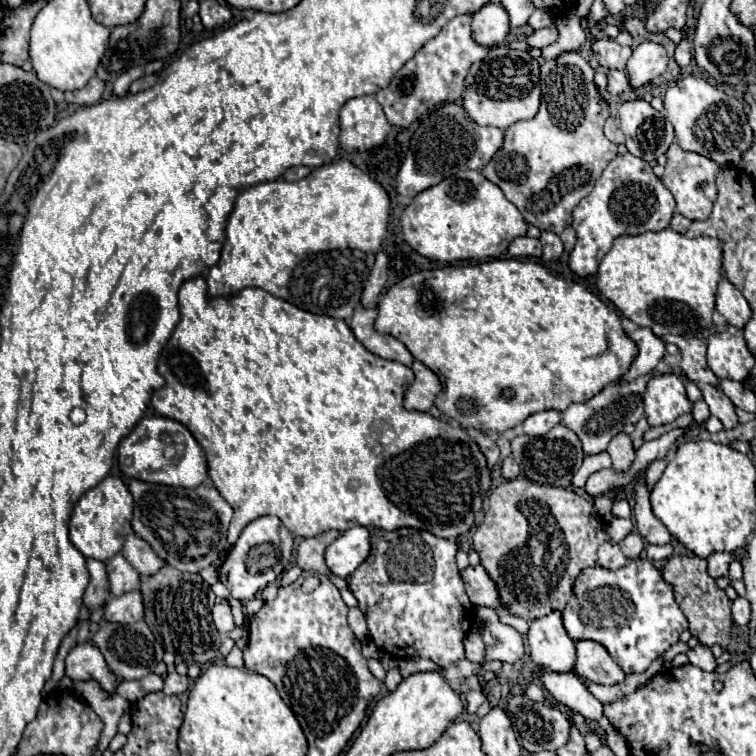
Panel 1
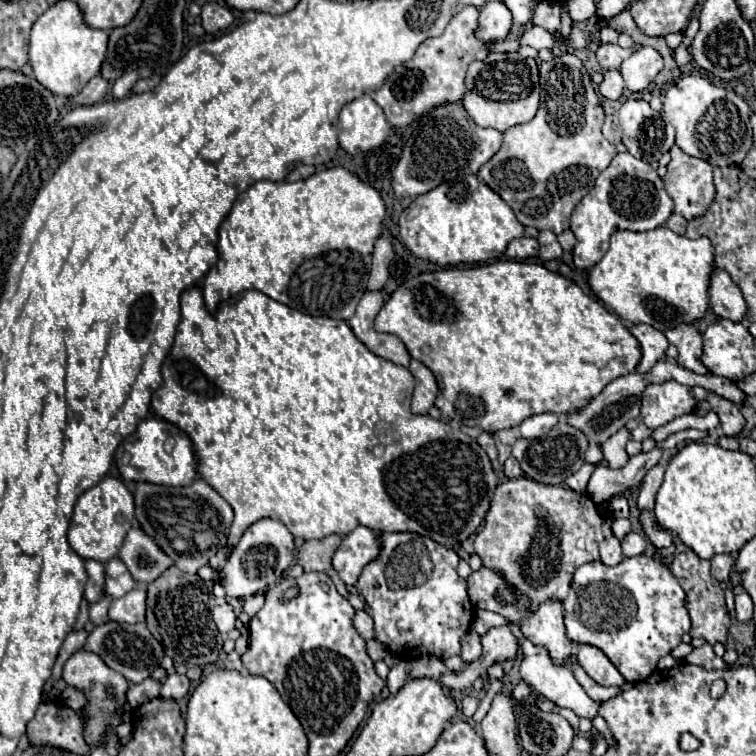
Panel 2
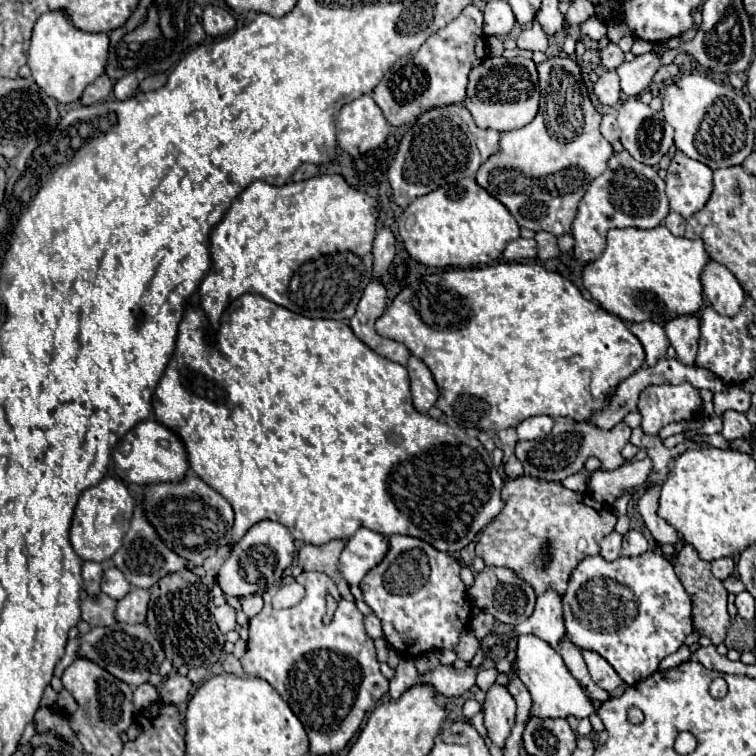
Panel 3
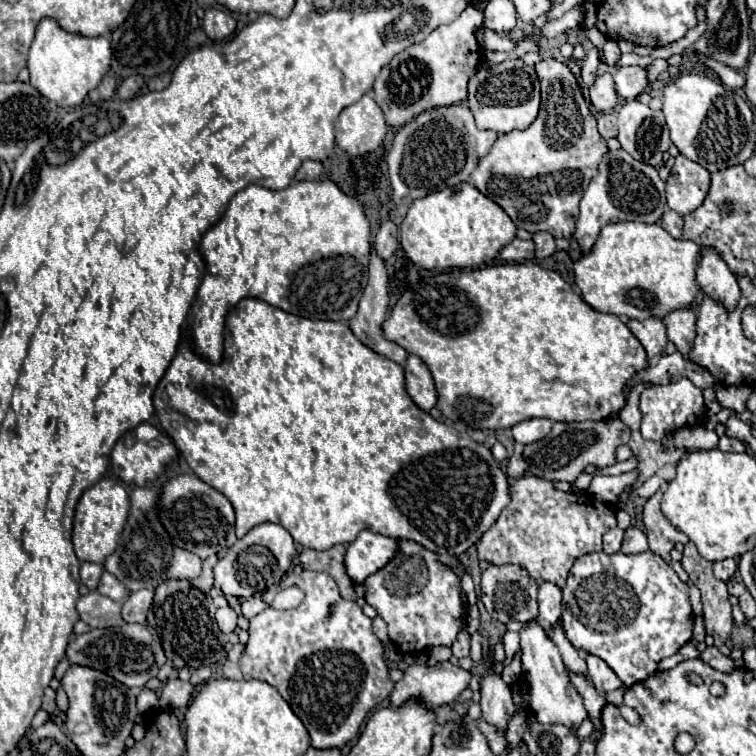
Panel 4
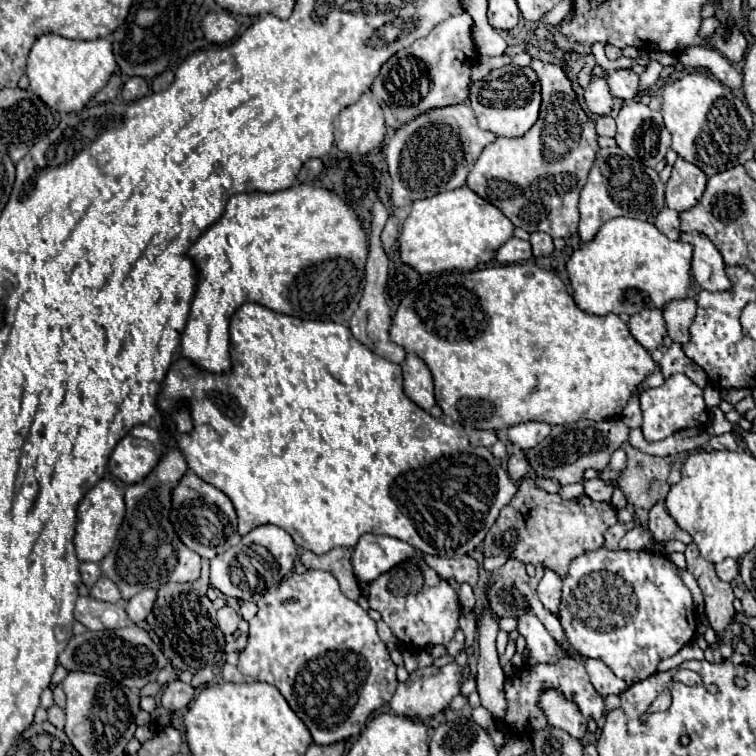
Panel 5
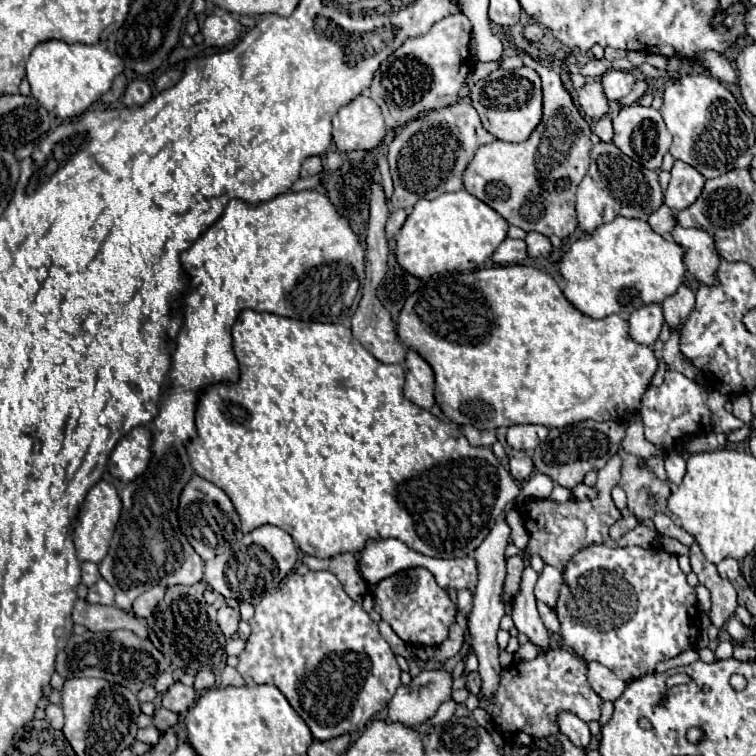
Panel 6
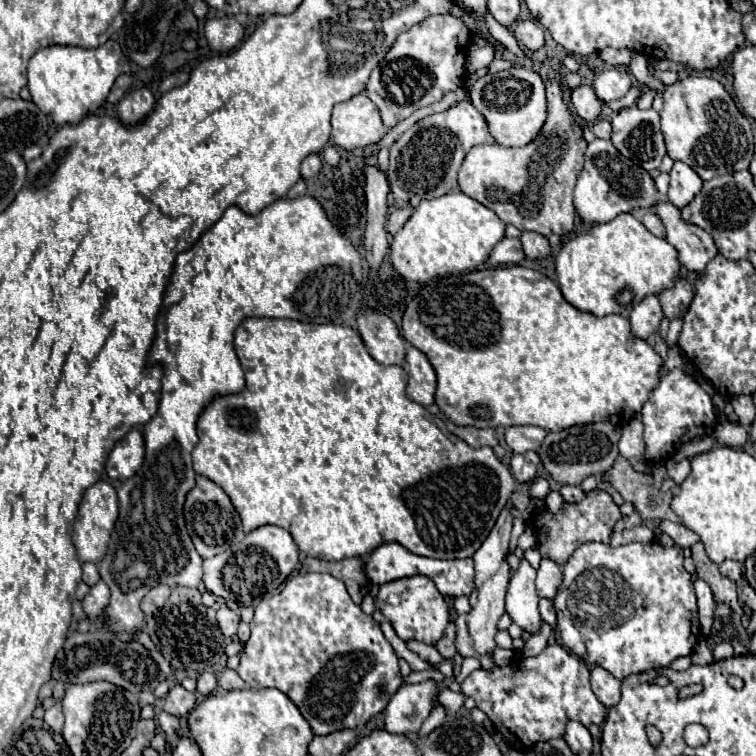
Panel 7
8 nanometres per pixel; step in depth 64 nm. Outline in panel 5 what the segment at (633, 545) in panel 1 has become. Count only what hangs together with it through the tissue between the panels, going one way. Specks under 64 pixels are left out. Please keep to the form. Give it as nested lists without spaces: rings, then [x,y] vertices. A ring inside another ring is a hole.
[[[636,526],[632,528],[622,540],[620,540],[620,550],[652,550],[654,548],[654,538],[648,528]]]

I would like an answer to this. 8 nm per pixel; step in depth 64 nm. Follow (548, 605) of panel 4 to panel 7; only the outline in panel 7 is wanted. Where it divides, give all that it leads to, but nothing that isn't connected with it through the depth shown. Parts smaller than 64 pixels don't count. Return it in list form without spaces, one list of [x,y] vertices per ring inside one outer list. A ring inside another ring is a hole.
[[[542,558],[540,562],[540,568],[538,568],[538,576],[536,576],[536,590],[538,590],[538,596],[544,596],[544,598],[554,598],[558,586],[562,582],[562,570],[560,566],[550,560],[550,558]]]

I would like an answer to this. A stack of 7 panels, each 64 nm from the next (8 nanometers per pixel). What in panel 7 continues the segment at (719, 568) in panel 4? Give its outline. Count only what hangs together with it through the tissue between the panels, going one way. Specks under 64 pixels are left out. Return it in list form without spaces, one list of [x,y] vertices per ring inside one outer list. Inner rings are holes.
[[[724,560],[724,562],[720,564],[720,572],[722,572],[726,578],[730,578],[732,582],[738,582],[738,580],[742,578],[742,570],[744,570],[744,564],[740,564],[740,562],[736,562],[736,560]]]

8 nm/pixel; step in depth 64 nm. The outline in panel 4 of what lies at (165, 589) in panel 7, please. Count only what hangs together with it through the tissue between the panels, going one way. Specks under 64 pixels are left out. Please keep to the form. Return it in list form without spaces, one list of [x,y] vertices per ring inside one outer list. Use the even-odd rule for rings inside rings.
[[[138,590],[132,592],[128,596],[128,600],[122,606],[122,618],[126,622],[138,622],[138,624],[146,624],[146,614],[152,606],[152,598],[154,592],[152,590]]]

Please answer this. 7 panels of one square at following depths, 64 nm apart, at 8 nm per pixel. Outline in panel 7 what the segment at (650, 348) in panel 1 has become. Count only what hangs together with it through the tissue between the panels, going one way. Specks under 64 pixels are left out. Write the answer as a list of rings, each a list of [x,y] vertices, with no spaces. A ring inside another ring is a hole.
[[[646,296],[640,304],[636,304],[630,312],[632,334],[638,338],[648,338],[648,334],[658,332],[660,320],[664,318],[658,296]]]

